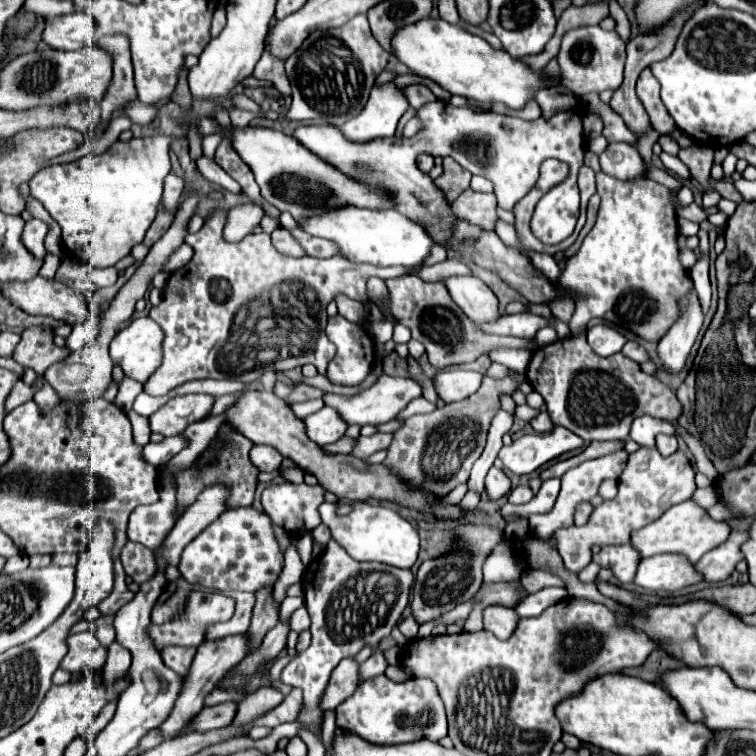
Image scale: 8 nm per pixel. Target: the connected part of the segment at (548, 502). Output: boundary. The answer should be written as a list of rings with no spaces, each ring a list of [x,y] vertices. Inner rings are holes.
[[[559,478],[544,480],[538,494],[528,504],[514,505],[507,502],[501,507],[500,513],[503,517],[506,517],[510,515],[510,512],[520,512],[520,514],[544,514],[544,512],[550,512],[550,508],[556,502],[556,496],[558,496],[560,488],[561,481]]]

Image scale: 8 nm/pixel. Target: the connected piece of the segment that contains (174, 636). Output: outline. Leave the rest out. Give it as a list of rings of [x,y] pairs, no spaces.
[[[192,592],[184,612],[172,624],[150,624],[148,634],[154,646],[162,650],[166,644],[200,646],[204,628],[214,622],[224,622],[234,614],[234,600],[218,592]]]

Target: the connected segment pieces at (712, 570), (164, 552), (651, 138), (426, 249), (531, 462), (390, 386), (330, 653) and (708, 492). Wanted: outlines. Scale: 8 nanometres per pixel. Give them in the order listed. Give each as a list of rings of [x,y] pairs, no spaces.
[[[734,532],[724,544],[702,556],[694,568],[702,574],[704,582],[716,582],[716,578],[728,578],[732,574],[734,566],[742,560],[740,546],[746,538],[746,532]]]
[[[222,486],[206,488],[196,498],[196,502],[178,518],[176,526],[170,530],[170,534],[166,536],[162,550],[160,550],[160,558],[166,564],[178,566],[184,546],[190,540],[194,540],[210,522],[214,522],[220,512],[224,512],[226,496],[228,496],[228,492]]]
[[[650,130],[646,136],[642,136],[640,138],[640,142],[636,144],[636,148],[638,148],[638,152],[640,152],[640,156],[642,156],[642,160],[646,162],[646,164],[652,164],[652,144],[658,140],[658,132],[656,130]]]
[[[338,208],[332,212],[326,212],[324,216],[314,216],[308,220],[298,222],[304,232],[320,238],[334,240],[340,246],[340,254],[346,256],[352,262],[370,262],[376,266],[416,266],[422,264],[434,246],[428,232],[414,220],[408,220],[406,216],[388,210],[388,212],[376,212],[376,210],[362,210],[362,208]]]
[[[558,426],[548,434],[526,434],[514,440],[510,446],[502,446],[498,458],[510,472],[524,476],[534,472],[548,460],[582,446],[584,440],[580,440],[570,430]]]
[[[382,374],[376,384],[372,384],[370,388],[366,388],[366,390],[354,394],[354,396],[342,396],[342,394],[324,392],[324,404],[332,406],[348,426],[352,426],[352,424],[358,424],[358,426],[374,424],[376,426],[376,424],[384,424],[384,422],[392,420],[412,398],[416,398],[420,394],[422,394],[422,390],[414,380]]]
[[[334,540],[314,558],[304,572],[304,604],[312,618],[312,644],[282,670],[282,682],[302,690],[302,710],[296,722],[322,730],[320,700],[326,692],[332,670],[346,656],[356,656],[364,646],[376,646],[398,624],[408,606],[412,572],[380,562],[356,562]]]
[[[710,485],[706,488],[696,489],[691,499],[705,509],[715,505],[718,501],[716,491],[713,485]]]

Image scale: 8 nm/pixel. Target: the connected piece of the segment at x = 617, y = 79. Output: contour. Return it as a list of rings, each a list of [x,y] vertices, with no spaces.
[[[578,26],[568,30],[562,36],[558,64],[562,70],[562,86],[570,88],[574,94],[584,96],[588,92],[602,92],[602,90],[618,90],[622,84],[624,74],[624,60],[626,60],[626,42],[618,36],[616,30],[604,30],[602,26]]]

